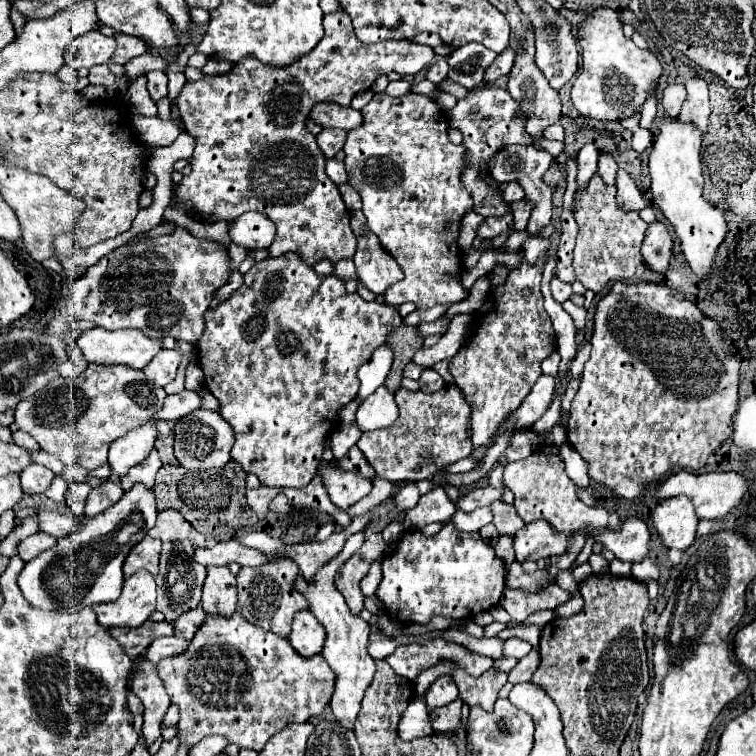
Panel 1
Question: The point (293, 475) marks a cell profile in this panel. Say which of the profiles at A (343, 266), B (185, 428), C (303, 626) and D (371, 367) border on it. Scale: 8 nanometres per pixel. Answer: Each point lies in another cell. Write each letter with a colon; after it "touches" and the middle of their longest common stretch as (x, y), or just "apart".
A: touches (339, 278)
B: touches (232, 429)
C: apart
D: touches (361, 365)

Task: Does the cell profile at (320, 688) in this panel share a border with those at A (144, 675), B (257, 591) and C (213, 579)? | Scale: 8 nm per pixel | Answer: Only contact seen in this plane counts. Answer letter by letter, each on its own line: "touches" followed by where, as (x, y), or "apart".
A: touches (163, 684)
B: touches (260, 626)
C: touches (221, 615)

